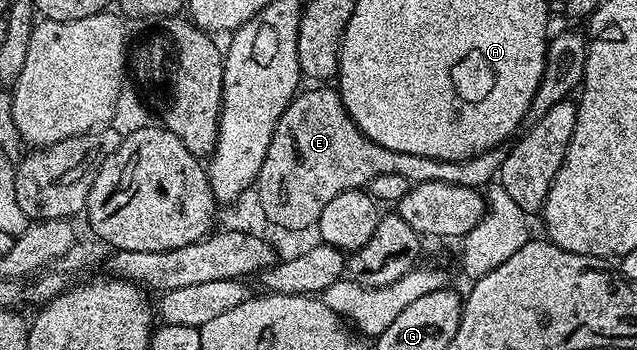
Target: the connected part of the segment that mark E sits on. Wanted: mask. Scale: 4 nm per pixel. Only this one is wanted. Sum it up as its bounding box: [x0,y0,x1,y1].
[278,88,500,191]

